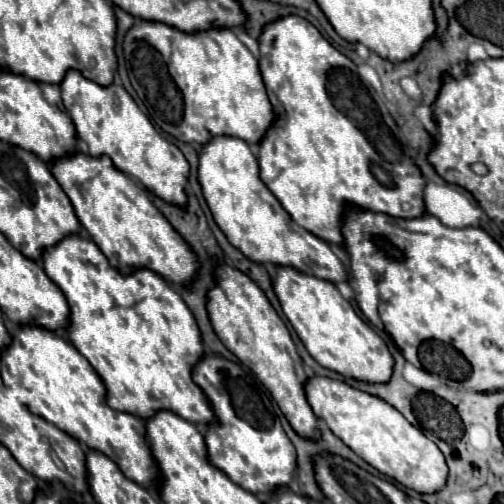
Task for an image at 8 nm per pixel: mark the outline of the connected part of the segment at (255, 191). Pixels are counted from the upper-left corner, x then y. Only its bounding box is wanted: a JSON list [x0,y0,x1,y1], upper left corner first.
[198,136,348,282]

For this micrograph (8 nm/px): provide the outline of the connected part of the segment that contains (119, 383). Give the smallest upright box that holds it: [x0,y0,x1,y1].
[42,234,214,424]

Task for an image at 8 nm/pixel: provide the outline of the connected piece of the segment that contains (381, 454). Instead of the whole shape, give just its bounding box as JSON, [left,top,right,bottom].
[304,376,448,492]

